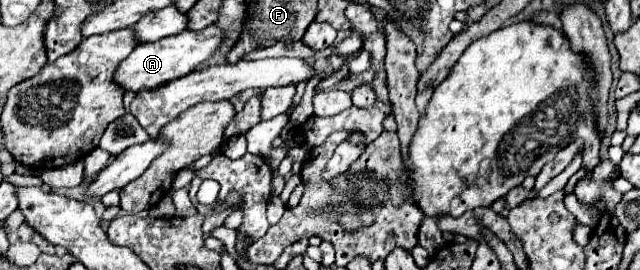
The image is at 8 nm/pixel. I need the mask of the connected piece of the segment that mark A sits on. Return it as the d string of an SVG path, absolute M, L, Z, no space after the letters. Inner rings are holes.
M208 25L202 31L182 31L178 35L170 35L166 39L154 41L154 43L140 43L118 67L116 71L116 81L126 89L126 91L144 91L144 89L154 89L160 87L172 79L184 77L192 73L198 65L206 63L218 49L224 39L224 31L218 25Z

